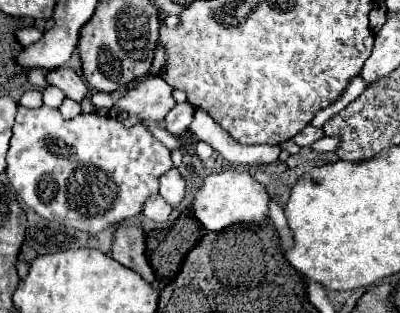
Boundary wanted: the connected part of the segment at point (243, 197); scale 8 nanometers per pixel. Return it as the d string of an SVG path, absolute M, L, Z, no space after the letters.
M228 168L222 172L212 172L202 180L200 188L196 188L196 192L192 194L190 208L196 220L200 220L200 224L206 230L218 232L236 222L264 224L268 216L268 198L270 196L266 188L260 182L256 182L248 172L238 172L234 168Z

